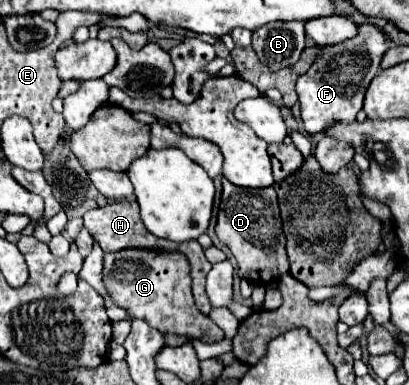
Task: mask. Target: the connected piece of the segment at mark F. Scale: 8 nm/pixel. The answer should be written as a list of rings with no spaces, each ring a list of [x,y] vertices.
[[[367,22],[357,24],[357,36],[343,40],[341,44],[321,48],[313,66],[299,76],[295,84],[305,130],[315,134],[335,120],[353,122],[357,112],[363,108],[363,96],[369,82],[381,68],[381,58],[391,46],[391,38],[379,26]]]

